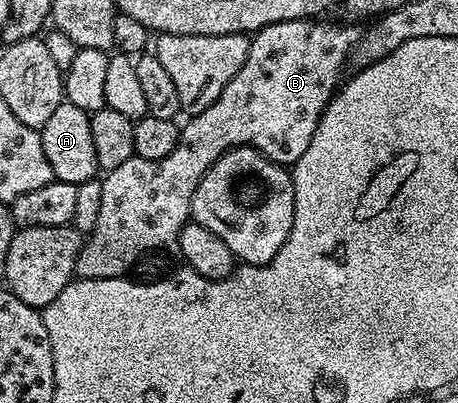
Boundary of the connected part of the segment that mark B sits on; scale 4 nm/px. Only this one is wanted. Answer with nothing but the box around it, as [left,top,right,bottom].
[75,18,360,280]

